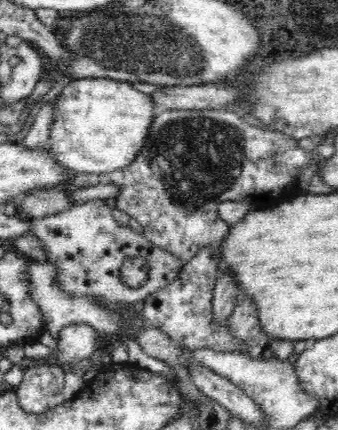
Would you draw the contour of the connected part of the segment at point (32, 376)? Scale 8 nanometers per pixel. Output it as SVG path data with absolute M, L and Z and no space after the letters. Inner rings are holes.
M59 365L25 367L21 383L16 389L18 404L29 413L43 413L64 402L65 371Z

